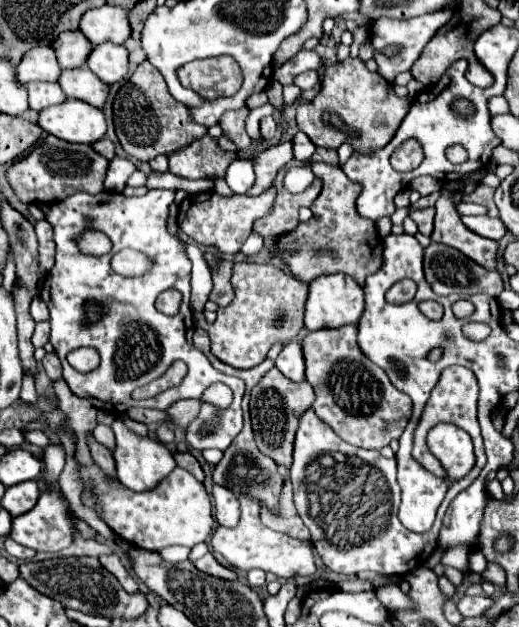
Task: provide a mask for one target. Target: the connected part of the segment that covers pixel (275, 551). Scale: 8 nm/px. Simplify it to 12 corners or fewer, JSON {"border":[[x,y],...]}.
{"border":[[259,502],[219,526],[213,550],[241,570],[315,576],[311,542],[269,530]]}

